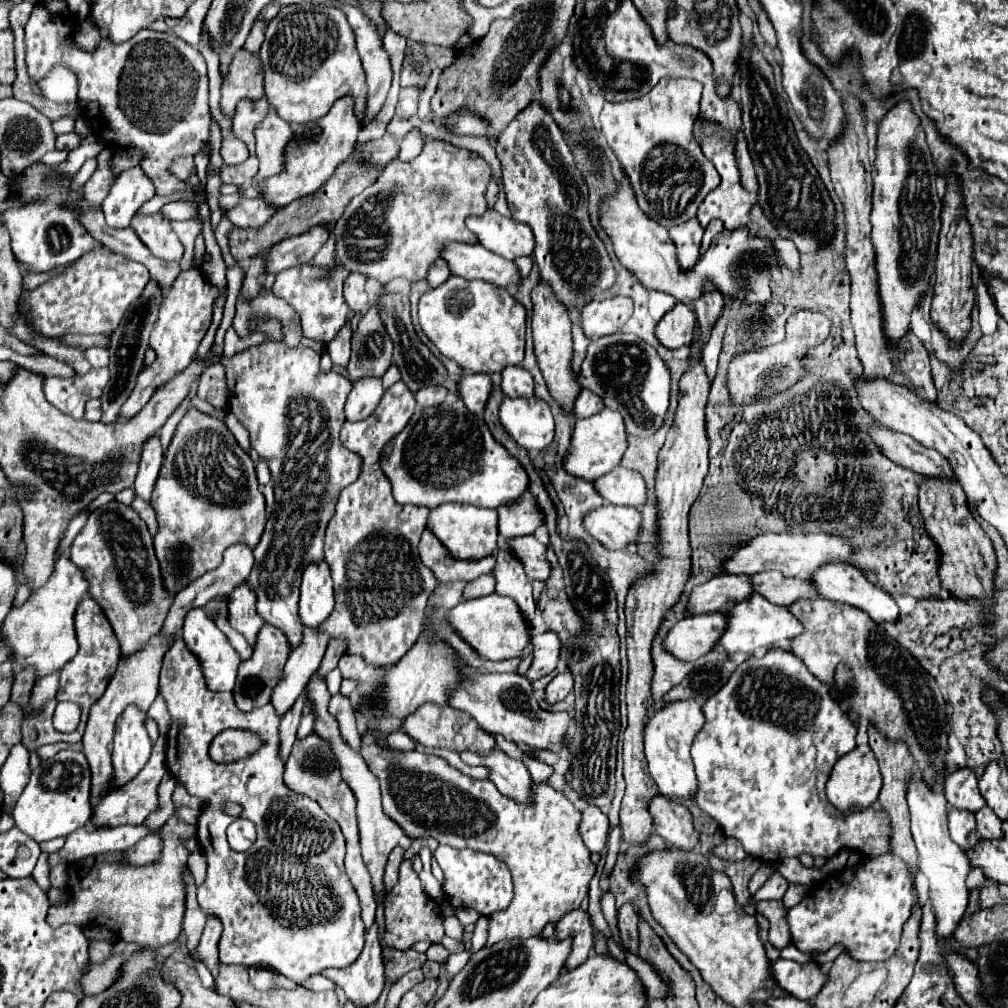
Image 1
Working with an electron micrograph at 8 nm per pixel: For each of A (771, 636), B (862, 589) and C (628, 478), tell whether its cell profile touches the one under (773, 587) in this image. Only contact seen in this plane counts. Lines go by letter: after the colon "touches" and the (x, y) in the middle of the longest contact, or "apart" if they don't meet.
A: touches (769, 600)
B: touches (810, 585)
C: apart

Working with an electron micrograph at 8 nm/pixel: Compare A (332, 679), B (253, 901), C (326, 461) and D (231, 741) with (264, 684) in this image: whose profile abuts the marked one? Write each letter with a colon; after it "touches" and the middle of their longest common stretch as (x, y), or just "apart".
A: apart
B: touches (243, 710)
C: touches (280, 632)
D: apart

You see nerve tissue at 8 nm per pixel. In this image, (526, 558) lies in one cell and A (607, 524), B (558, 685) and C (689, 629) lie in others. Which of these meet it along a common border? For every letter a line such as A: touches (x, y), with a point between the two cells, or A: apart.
A: apart
B: apart
C: apart

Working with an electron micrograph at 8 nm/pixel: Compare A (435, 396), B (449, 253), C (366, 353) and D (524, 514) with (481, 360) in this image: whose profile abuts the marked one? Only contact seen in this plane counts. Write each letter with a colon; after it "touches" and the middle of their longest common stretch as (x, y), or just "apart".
A: apart
B: touches (480, 280)
C: apart
D: apart

